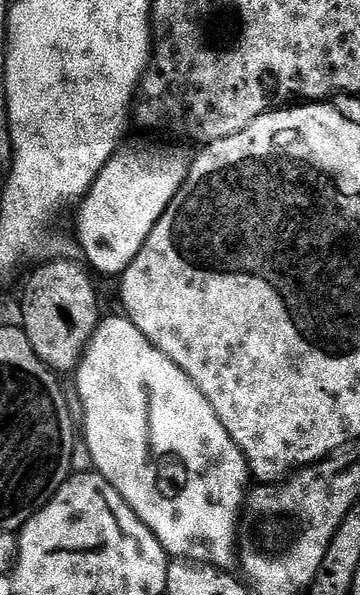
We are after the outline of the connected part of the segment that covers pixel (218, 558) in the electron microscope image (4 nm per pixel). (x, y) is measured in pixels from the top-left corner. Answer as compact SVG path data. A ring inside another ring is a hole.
M120 314L110 317L109 320L108 317L101 319L95 334L88 343L87 351L84 352L80 367L74 374L74 379L76 379L76 392L80 395L80 408L84 411L82 444L83 447L84 444L88 447L88 456L92 459L91 467L107 478L114 486L114 490L118 490L118 494L134 510L134 514L138 514L138 518L156 535L158 542L169 557L187 557L184 555L195 544L201 544L204 548L196 548L192 552L193 561L207 562L213 566L228 566L224 564L230 563L235 556L237 559L238 552L237 550L235 552L232 547L236 544L236 523L240 520L240 507L245 507L246 497L250 492L248 459L244 457L242 450L238 450L238 446L230 438L230 434L226 434L226 426L222 426L218 414L214 414L214 406L210 406L210 402L206 402L202 390L198 390L198 386L194 386L194 382L190 382L190 378L185 372L177 364L170 362L170 358L166 358L166 354L162 354L162 350L153 346L144 337L142 330L138 330L138 326L134 326Z

